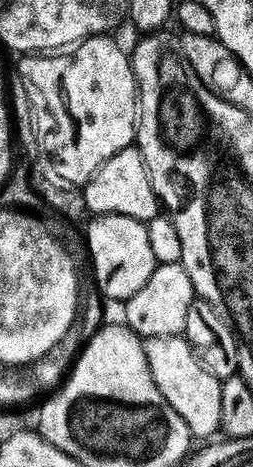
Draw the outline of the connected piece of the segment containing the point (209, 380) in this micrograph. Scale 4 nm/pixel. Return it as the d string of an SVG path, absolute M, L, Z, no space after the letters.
M181 335L145 338L143 344L150 376L154 380L154 384L158 384L158 392L162 392L166 404L170 404L170 408L174 408L174 412L178 412L178 416L182 416L182 420L188 431L191 432L193 439L211 439L220 429L220 417L222 416L221 379L213 376L200 363L200 359L192 351L188 339Z

